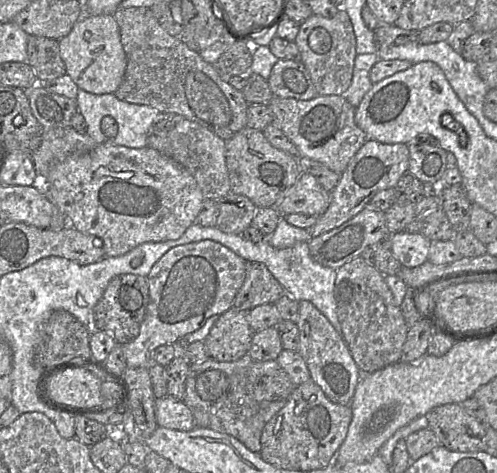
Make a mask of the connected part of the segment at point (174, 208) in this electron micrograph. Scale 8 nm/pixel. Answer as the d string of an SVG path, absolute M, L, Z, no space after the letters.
M114 143L100 144L90 152L71 155L56 164L39 185L66 217L68 225L95 237L106 257L121 256L146 242L180 238L195 223L205 200L198 183L187 169L149 146L129 148Z

